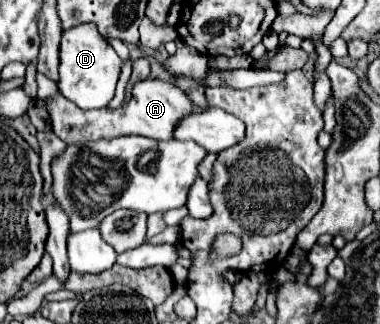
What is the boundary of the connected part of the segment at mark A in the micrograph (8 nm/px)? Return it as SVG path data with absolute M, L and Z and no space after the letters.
M37 74L37 100L45 102L45 110L51 118L53 132L67 144L79 140L97 140L97 138L115 138L115 136L129 136L139 134L145 138L155 140L171 140L173 128L177 120L195 110L193 102L171 82L163 80L141 80L133 86L129 102L121 104L119 108L101 108L101 110L81 110L77 104L65 100L61 92L57 92L55 80L49 80L43 74Z

